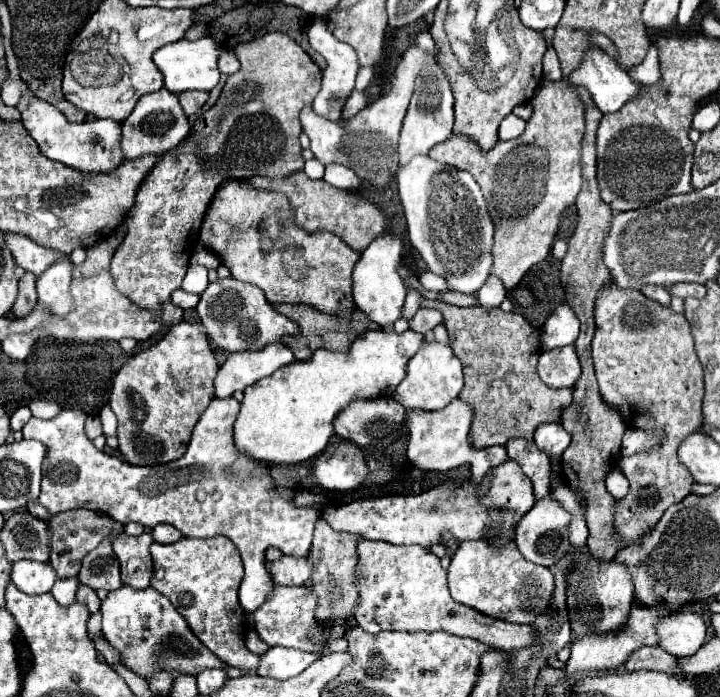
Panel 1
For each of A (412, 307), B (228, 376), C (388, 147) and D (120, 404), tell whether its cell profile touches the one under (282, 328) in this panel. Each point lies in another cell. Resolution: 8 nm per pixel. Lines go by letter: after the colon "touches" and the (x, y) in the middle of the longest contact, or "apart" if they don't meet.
A: apart
B: touches (256, 349)
C: apart
D: touches (207, 334)

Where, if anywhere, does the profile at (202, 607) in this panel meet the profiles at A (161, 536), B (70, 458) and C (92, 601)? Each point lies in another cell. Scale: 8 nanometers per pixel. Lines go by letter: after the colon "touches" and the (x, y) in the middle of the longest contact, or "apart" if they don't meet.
A: touches (168, 543)
B: touches (240, 558)
C: apart

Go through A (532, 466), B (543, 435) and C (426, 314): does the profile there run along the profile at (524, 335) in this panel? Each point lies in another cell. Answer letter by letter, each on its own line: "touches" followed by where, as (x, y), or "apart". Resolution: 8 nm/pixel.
A: touches (517, 437)
B: touches (542, 423)
C: touches (435, 309)

